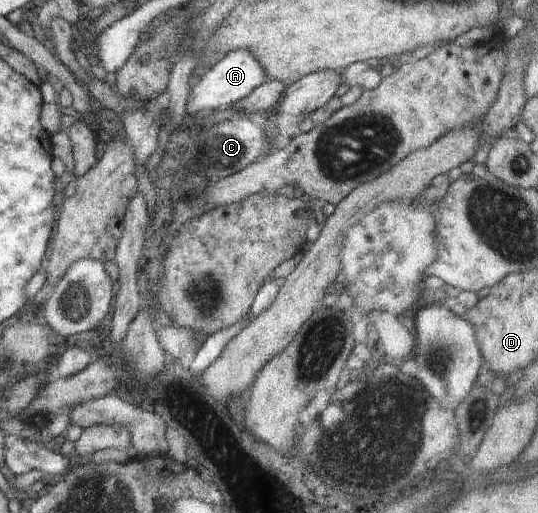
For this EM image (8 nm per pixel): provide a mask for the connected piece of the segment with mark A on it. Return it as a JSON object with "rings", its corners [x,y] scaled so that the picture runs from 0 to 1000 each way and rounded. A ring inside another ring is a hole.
{"rings":[[[439,96],[428,99],[409,119],[394,131],[374,138],[362,152],[355,168],[351,185],[349,222],[364,224],[366,218],[394,218],[403,212],[429,209],[435,201],[450,195],[474,170],[487,166],[498,142],[483,127],[483,119],[461,99],[461,96]]]}

